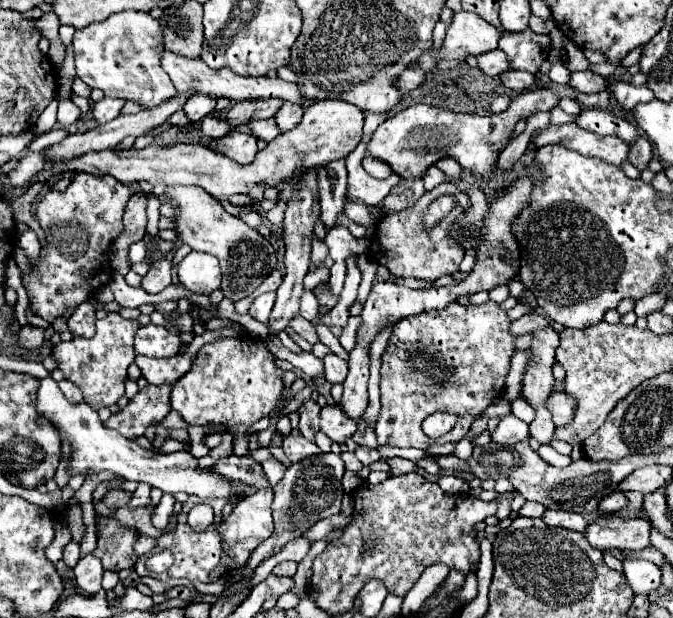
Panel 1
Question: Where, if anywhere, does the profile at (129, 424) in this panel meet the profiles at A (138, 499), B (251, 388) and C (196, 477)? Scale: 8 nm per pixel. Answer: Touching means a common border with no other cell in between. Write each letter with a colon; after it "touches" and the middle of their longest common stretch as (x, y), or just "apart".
A: apart
B: touches (169, 396)
C: touches (118, 431)

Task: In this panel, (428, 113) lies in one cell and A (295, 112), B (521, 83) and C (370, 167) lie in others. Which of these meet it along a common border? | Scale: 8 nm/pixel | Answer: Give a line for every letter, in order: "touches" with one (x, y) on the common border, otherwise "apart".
A: apart
B: touches (529, 89)
C: touches (381, 159)

